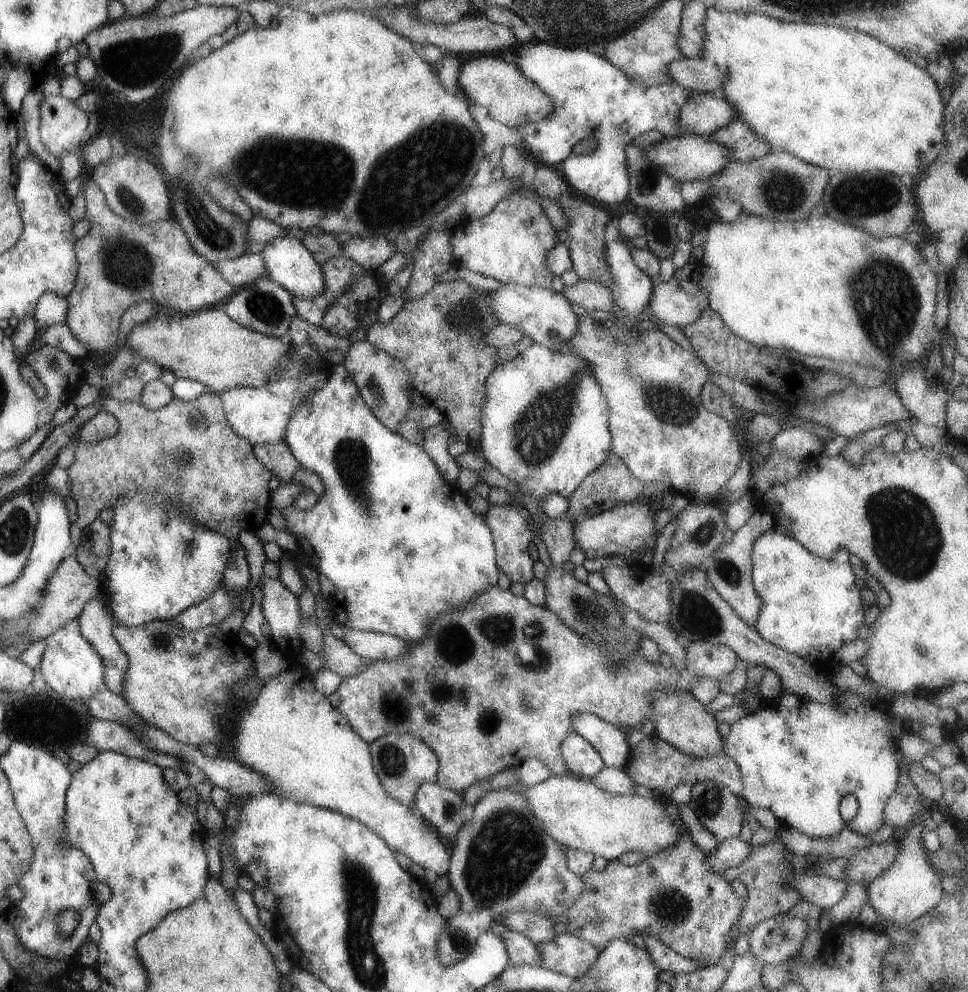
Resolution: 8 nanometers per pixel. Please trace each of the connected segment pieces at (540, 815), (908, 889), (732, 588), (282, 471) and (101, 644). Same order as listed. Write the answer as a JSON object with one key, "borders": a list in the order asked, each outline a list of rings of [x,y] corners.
{"borders":[[[[569,772],[552,775],[529,787],[521,793],[531,813],[566,850],[578,849],[608,861],[633,850],[649,857],[674,847],[681,836],[681,828],[669,817],[664,803],[652,797],[614,794],[599,789],[589,778]]],[[[921,819],[916,820],[912,828],[908,828],[906,838],[896,843],[899,851],[894,861],[879,877],[867,883],[869,904],[876,914],[886,922],[892,922],[891,933],[904,926],[911,927],[917,918],[932,911],[945,895],[938,875],[930,868],[929,852],[921,842],[922,831],[925,830]]],[[[758,509],[752,518],[739,528],[730,542],[722,544],[713,552],[712,564],[706,568],[706,574],[710,582],[714,585],[716,592],[735,610],[736,614],[745,620],[751,627],[755,626],[759,612],[762,608],[762,599],[758,596],[752,584],[751,572],[753,569],[751,552],[754,541],[777,526],[777,522],[766,510]]],[[[287,442],[272,444],[255,444],[253,451],[256,458],[266,465],[271,473],[279,478],[281,482],[290,482],[302,466],[290,452]]],[[[105,598],[89,600],[76,620],[82,636],[102,657],[105,666],[103,684],[110,692],[124,696],[128,657],[114,638],[113,616],[107,603]]]]}

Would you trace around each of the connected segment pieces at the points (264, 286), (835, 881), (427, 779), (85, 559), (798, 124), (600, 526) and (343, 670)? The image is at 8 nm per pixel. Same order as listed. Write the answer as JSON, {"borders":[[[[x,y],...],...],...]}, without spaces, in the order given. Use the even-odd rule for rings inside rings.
{"borders":[[[[268,277],[254,280],[247,287],[240,288],[221,306],[222,310],[238,324],[258,331],[259,333],[280,338],[296,316],[293,294],[276,284]]],[[[801,870],[789,876],[789,884],[799,892],[802,899],[826,911],[842,900],[848,882],[844,878],[829,875],[805,875]]],[[[388,733],[369,744],[373,769],[385,791],[407,807],[414,806],[416,791],[424,783],[436,783],[439,760],[434,751],[419,738],[408,734]]],[[[98,518],[91,522],[80,536],[80,548],[74,553],[85,571],[100,579],[110,556],[110,529]]],[[[708,7],[704,20],[703,31],[705,37],[700,49],[705,63],[719,67],[725,73],[725,81],[719,93],[735,109],[736,118],[740,118],[750,127],[750,130],[760,139],[766,141],[770,148],[781,148],[792,156],[804,162],[818,165],[834,173],[866,171],[890,172],[890,174],[903,174],[918,179],[927,171],[934,159],[939,156],[945,147],[944,132],[944,102],[937,82],[928,74],[927,70],[914,65],[904,55],[896,52],[892,47],[880,42],[872,35],[844,27],[833,27],[832,25],[817,25],[810,23],[795,23],[777,21],[762,13],[747,13],[742,11],[722,11],[716,7]]],[[[634,502],[614,505],[612,509],[605,510],[597,516],[583,516],[573,524],[573,537],[577,544],[585,552],[586,558],[602,558],[602,556],[632,557],[634,552],[642,553],[636,560],[648,562],[652,557],[658,534],[654,527],[655,512],[646,506],[647,503]]],[[[322,604],[316,606],[316,619],[323,632],[323,649],[320,655],[323,656],[325,664],[324,669],[341,674],[343,677],[351,677],[358,674],[370,660],[363,659],[356,654],[342,640],[336,637],[330,631],[330,612],[328,612],[328,604],[322,607]]]]}

